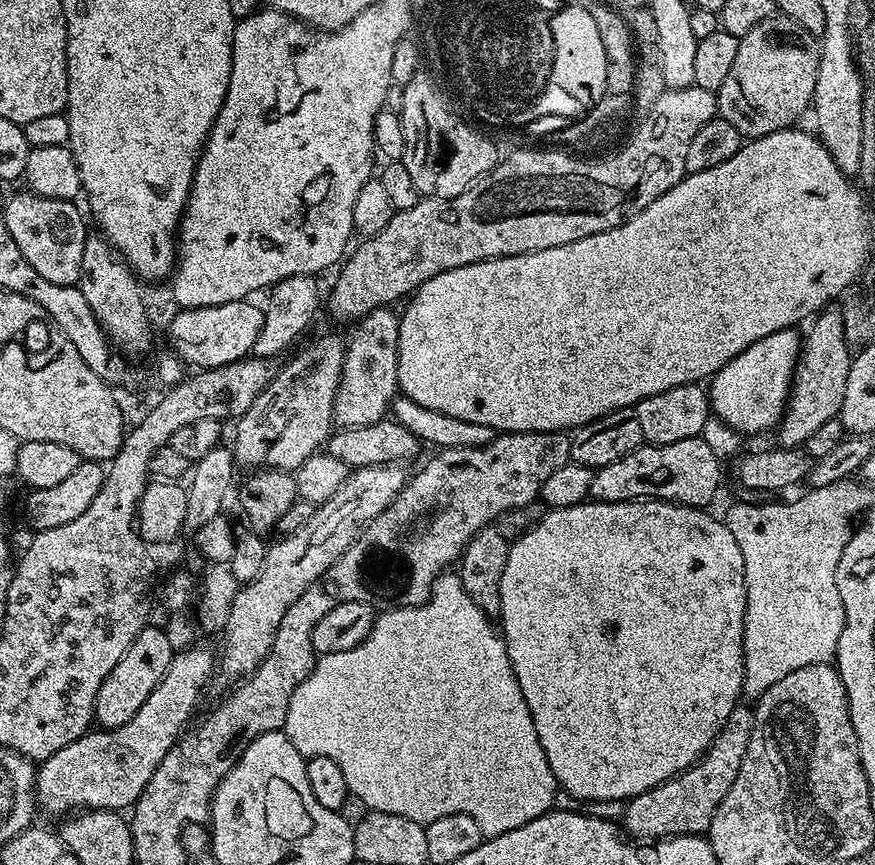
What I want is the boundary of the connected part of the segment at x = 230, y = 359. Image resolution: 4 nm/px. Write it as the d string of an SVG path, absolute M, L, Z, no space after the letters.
M245 298L234 302L222 302L218 306L180 308L177 316L168 324L167 347L175 352L185 365L197 364L197 369L217 368L245 359L251 353L254 342L264 322L264 308L251 304Z

